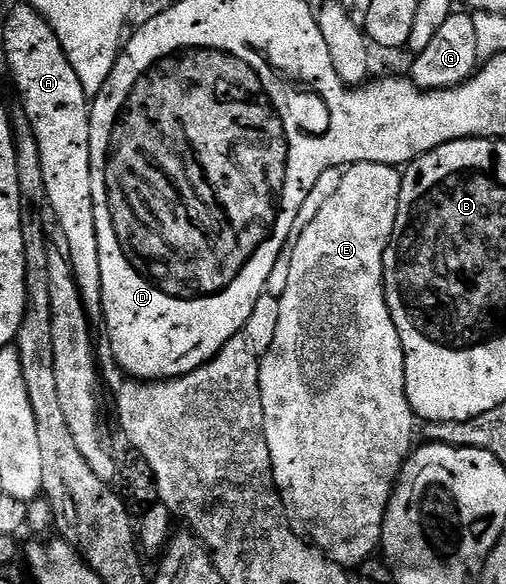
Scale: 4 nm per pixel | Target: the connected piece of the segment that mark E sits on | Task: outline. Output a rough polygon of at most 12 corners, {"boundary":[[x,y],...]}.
{"boundary":[[403,178],[294,247],[259,385],[302,535],[372,559],[417,440],[383,278]]}

